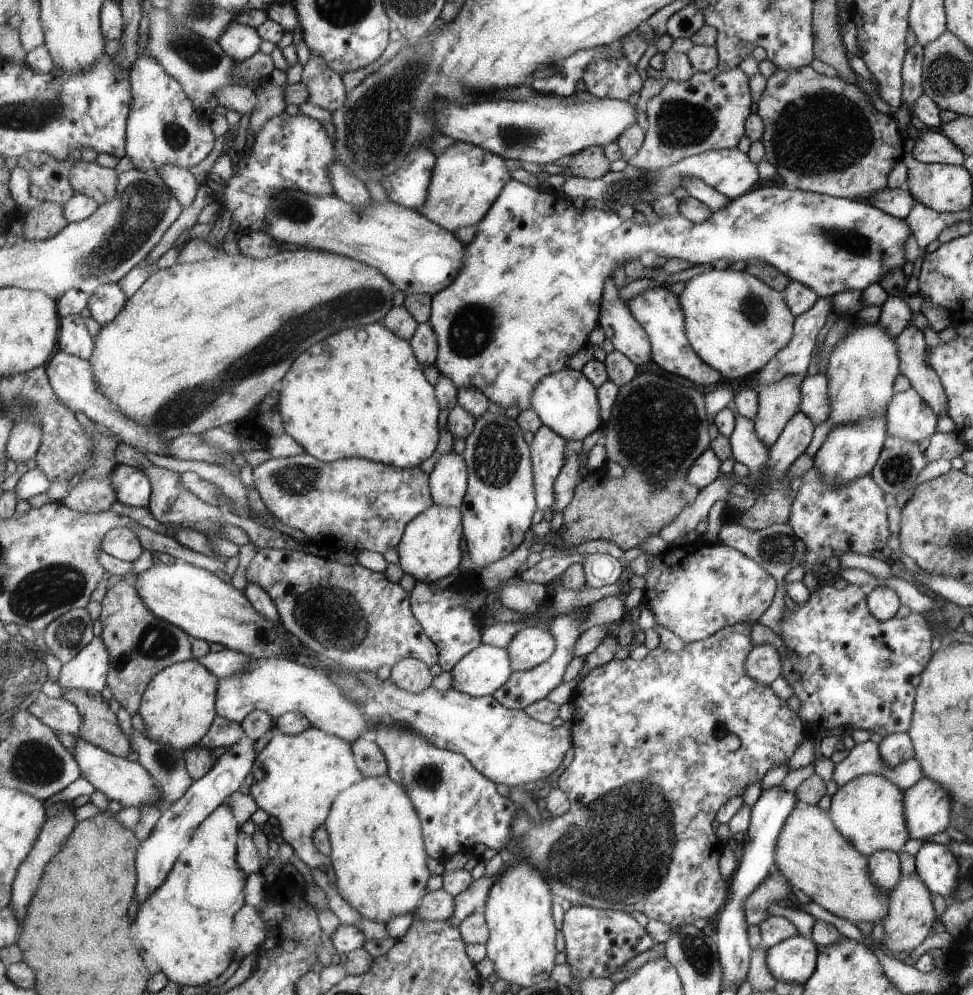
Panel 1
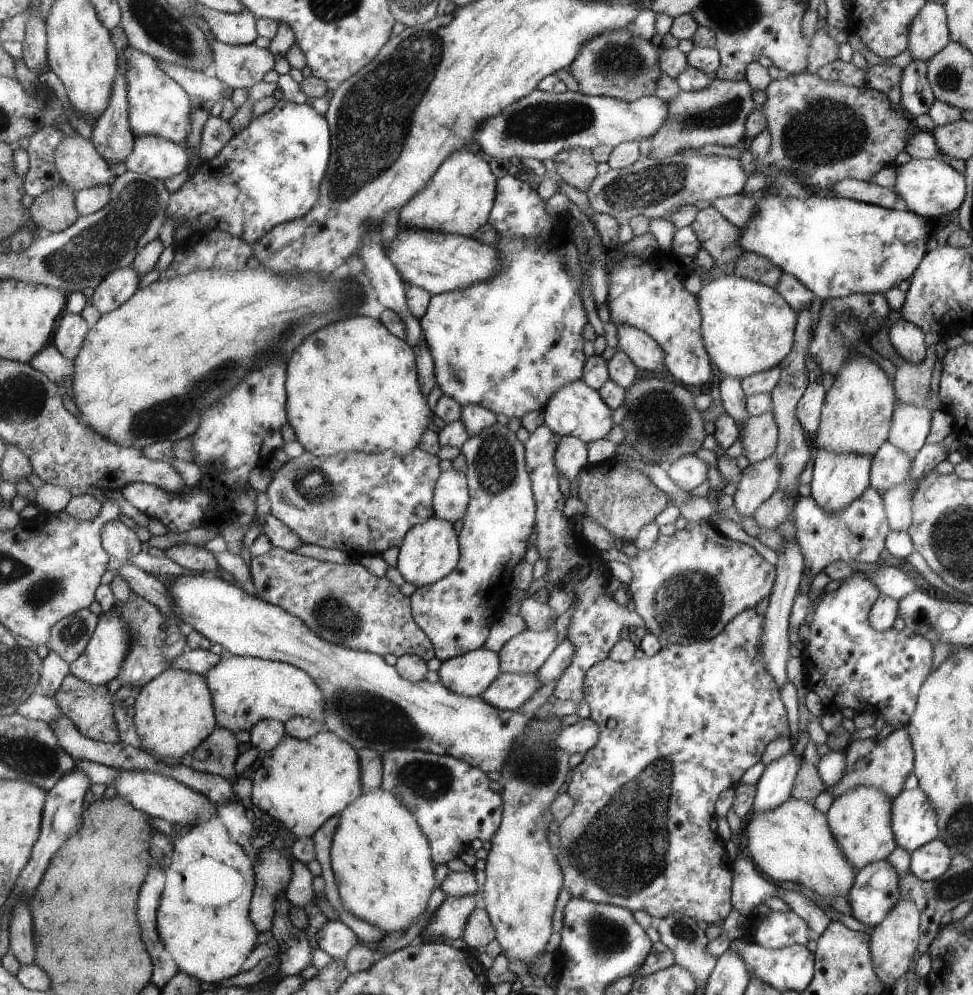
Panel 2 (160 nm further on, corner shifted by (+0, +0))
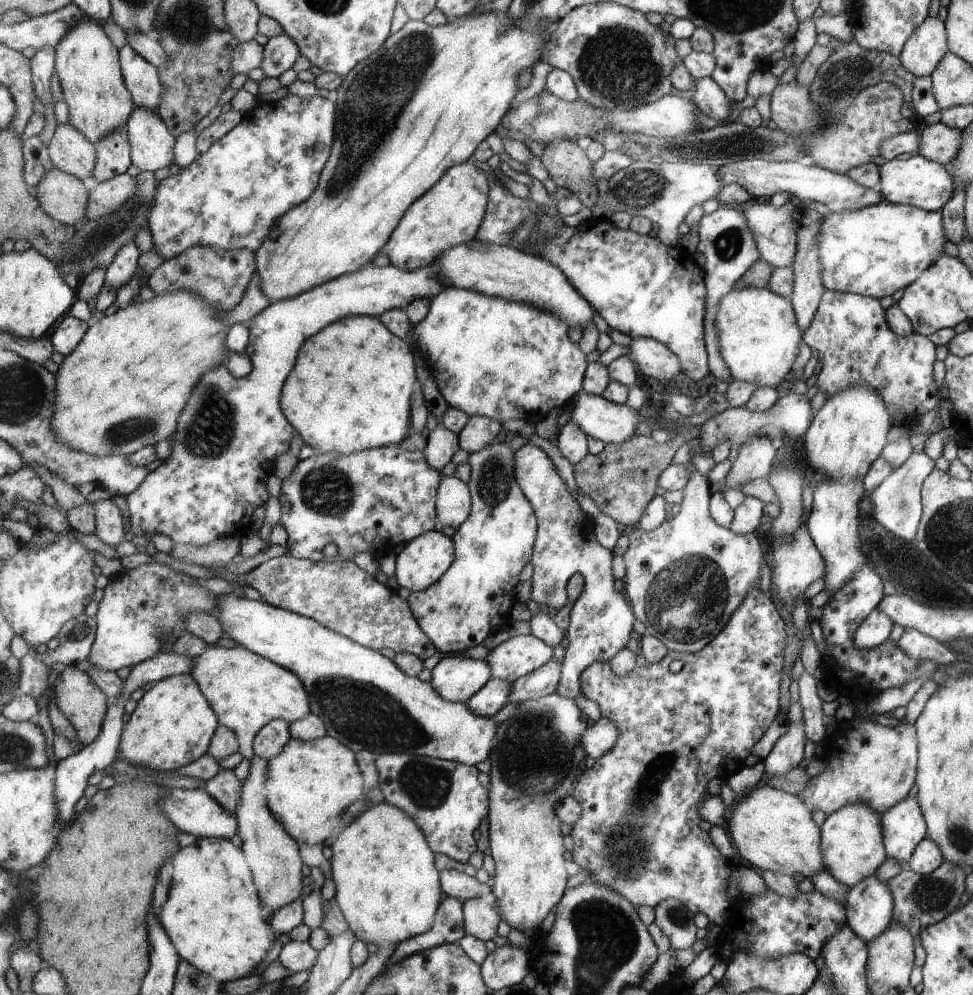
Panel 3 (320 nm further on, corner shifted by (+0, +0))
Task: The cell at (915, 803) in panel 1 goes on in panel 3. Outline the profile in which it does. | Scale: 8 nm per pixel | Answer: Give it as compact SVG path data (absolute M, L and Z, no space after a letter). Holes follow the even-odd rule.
M913 797L900 800L880 816L880 827L884 837L884 853L901 864L909 860L917 843L927 836L927 825L920 805Z

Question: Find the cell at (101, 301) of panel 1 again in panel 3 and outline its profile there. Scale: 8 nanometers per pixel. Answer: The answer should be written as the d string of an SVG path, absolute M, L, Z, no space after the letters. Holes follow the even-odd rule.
M135 241L128 242L108 266L103 287L119 290L126 282L129 282L129 279L136 275L141 254Z

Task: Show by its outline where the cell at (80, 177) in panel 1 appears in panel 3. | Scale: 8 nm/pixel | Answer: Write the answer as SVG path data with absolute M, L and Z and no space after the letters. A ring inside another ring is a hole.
M71 122L59 125L49 147L55 167L92 183L98 152L80 128Z

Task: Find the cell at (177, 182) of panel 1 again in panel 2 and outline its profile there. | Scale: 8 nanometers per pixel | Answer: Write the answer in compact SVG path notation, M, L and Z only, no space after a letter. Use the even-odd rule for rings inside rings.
M145 134L136 138L136 146L131 156L125 160L125 166L128 171L149 174L152 178L161 179L163 181L179 174L180 172L187 171L189 168L189 156L186 147L181 144L155 136L155 134Z

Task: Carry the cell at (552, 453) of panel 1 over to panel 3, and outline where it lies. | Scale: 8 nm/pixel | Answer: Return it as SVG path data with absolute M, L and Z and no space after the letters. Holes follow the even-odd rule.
M529 442L517 443L516 477L536 510L538 537L532 554L533 575L531 598L543 609L554 613L569 602L567 584L571 576L581 574L585 588L574 602L565 644L562 677L558 686L561 696L575 699L582 692L581 675L593 663L608 662L629 640L632 608L615 592L611 576L611 551L595 542L592 519L583 513L577 498L569 492L549 454Z

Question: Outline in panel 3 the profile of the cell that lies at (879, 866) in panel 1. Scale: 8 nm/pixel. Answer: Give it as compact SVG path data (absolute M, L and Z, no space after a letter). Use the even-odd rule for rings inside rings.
M874 875L849 887L845 900L847 925L867 944L878 937L892 920L892 894L886 882L879 882Z

